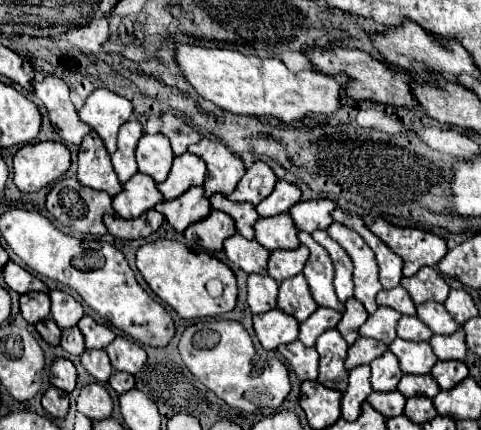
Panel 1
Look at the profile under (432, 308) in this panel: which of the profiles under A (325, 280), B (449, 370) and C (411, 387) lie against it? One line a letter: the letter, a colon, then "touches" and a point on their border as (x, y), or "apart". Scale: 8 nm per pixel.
A: apart
B: apart
C: apart

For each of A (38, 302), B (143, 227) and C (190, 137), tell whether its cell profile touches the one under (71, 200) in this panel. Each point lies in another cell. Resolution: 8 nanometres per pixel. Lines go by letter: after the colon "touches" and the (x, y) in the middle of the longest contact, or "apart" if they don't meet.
A: apart
B: touches (104, 222)
C: apart

